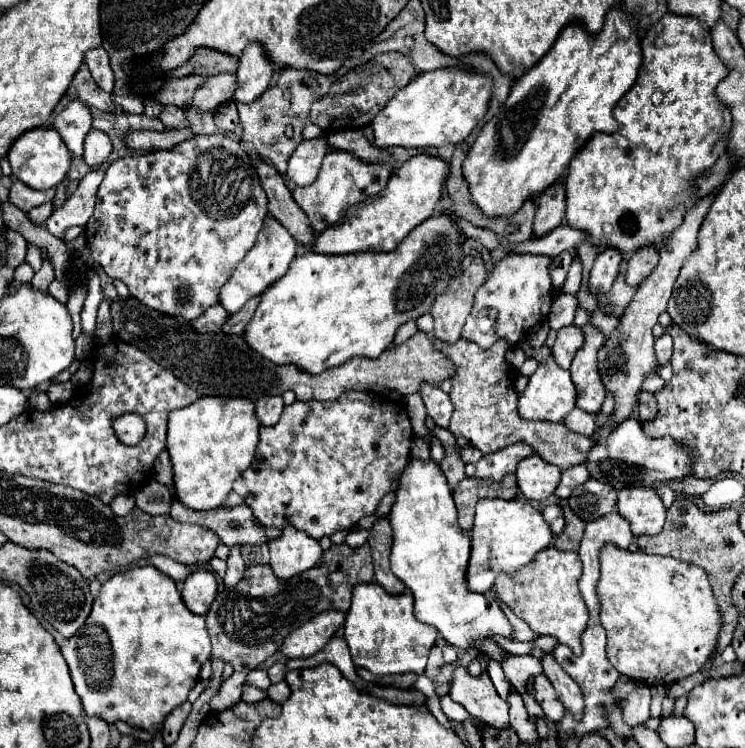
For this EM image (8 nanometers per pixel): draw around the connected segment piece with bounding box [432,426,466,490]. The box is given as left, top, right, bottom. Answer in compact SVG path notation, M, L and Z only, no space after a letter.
M434 426L432 434L442 442L444 450L446 450L446 458L440 462L440 468L442 468L444 476L446 476L446 480L448 480L448 486L454 490L458 486L458 482L466 478L466 474L464 474L464 462L458 456L458 444L456 444L454 436L446 428Z

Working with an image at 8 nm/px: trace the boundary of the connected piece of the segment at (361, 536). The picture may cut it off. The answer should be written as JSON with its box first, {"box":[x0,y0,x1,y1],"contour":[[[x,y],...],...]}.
{"box":[346,528,368,546],"contour":[[[352,528],[346,536],[346,544],[352,544],[352,546],[362,546],[368,538],[368,530],[364,528]]]}

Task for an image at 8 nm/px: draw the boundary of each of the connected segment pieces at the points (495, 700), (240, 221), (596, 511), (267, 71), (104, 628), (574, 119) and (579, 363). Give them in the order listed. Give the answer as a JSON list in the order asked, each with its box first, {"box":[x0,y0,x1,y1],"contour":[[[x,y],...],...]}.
[{"box":[450,666,508,730],"contour":[[[456,666],[450,696],[454,702],[462,704],[474,718],[486,722],[488,726],[506,730],[508,722],[508,704],[498,696],[488,674],[472,678],[466,668]]]},{"box":[86,134,268,322],"contour":[[[194,134],[190,140],[184,140],[182,144],[174,146],[170,150],[148,152],[148,154],[142,154],[142,156],[124,156],[124,158],[118,158],[114,164],[110,164],[110,168],[106,170],[106,176],[102,180],[102,186],[98,188],[98,202],[96,202],[96,210],[94,210],[94,222],[86,224],[86,246],[90,248],[90,258],[98,266],[102,266],[102,270],[110,278],[122,280],[136,300],[140,300],[142,304],[146,304],[148,308],[152,308],[156,312],[162,312],[166,316],[180,316],[180,318],[190,322],[190,320],[198,318],[202,312],[206,312],[206,308],[214,306],[218,302],[220,288],[232,276],[234,268],[246,256],[246,252],[254,246],[256,236],[258,236],[266,216],[268,216],[266,192],[260,186],[260,178],[256,174],[256,168],[254,168],[250,156],[246,154],[246,150],[242,148],[242,144],[232,140],[232,138],[226,138],[222,134],[212,134],[212,136]]]},{"box":[568,478,618,522],"contour":[[[590,478],[582,486],[578,486],[572,492],[572,496],[568,498],[572,512],[578,514],[586,522],[614,512],[616,502],[618,502],[616,488],[610,484],[604,484],[600,480],[594,480],[594,478]]]},{"box":[234,42,272,104],"contour":[[[250,42],[242,56],[238,58],[240,66],[236,70],[236,90],[234,100],[242,104],[254,102],[270,84],[272,78],[272,64],[264,56],[260,44]]]},{"box":[62,566,212,732],"contour":[[[134,566],[122,574],[114,574],[94,600],[92,612],[84,626],[62,646],[62,656],[70,666],[70,674],[78,696],[82,698],[86,716],[98,716],[108,724],[118,720],[146,732],[160,732],[164,718],[182,702],[196,686],[202,664],[210,658],[212,646],[204,616],[184,608],[180,592],[172,578],[166,578],[154,566]]]},{"box":[462,8,642,218],"contour":[[[612,8],[606,14],[602,32],[596,36],[588,34],[580,24],[566,26],[552,50],[536,66],[526,70],[512,86],[508,100],[502,104],[498,114],[484,124],[462,164],[462,174],[470,188],[470,200],[488,218],[512,216],[518,212],[526,200],[542,194],[546,188],[566,176],[568,164],[574,154],[578,154],[578,148],[586,146],[596,132],[612,134],[618,128],[616,120],[612,118],[612,108],[620,96],[634,86],[638,68],[642,64],[642,52],[634,24],[636,20],[632,20],[628,12]]]},{"box":[570,324,606,414],"contour":[[[592,324],[584,326],[582,332],[584,332],[584,346],[576,352],[574,362],[570,366],[570,374],[578,392],[576,406],[590,414],[596,414],[606,398],[606,390],[604,384],[600,382],[596,364],[596,354],[604,344],[604,336]]]}]

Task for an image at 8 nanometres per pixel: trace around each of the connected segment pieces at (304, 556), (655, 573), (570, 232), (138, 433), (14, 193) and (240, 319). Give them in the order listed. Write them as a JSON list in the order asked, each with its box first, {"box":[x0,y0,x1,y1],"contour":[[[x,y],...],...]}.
[{"box":[270,526,322,580],"contour":[[[292,526],[282,530],[282,538],[270,542],[270,566],[282,580],[314,568],[320,556],[322,548],[318,540],[306,536],[306,532],[298,532]]]},{"box":[600,546,722,686],"contour":[[[606,546],[600,554],[600,620],[608,634],[606,658],[624,676],[648,686],[668,686],[700,672],[714,656],[722,614],[706,572],[666,556]]]},{"box":[510,224,586,258],"contour":[[[562,224],[542,238],[530,238],[522,244],[510,244],[510,250],[524,252],[524,254],[544,254],[544,256],[556,258],[564,250],[576,248],[584,240],[586,240],[586,234],[582,230],[576,230],[576,228]]]},{"box":[114,414,146,446],"contour":[[[120,414],[116,420],[114,420],[114,434],[118,436],[118,440],[122,444],[132,446],[138,444],[141,438],[146,433],[146,424],[142,420],[142,416],[138,414]]]},{"box":[10,180,56,212],"contour":[[[14,180],[12,188],[10,188],[10,202],[14,206],[18,206],[24,212],[30,212],[32,208],[44,204],[44,202],[52,202],[54,200],[56,190],[34,190],[26,184],[22,184],[20,180]]]},{"box":[222,296,260,334],"contour":[[[256,296],[254,300],[248,300],[246,306],[242,310],[238,310],[236,314],[230,314],[226,324],[222,326],[222,332],[224,334],[242,334],[244,328],[246,328],[246,322],[250,322],[250,318],[254,316],[258,302],[260,302],[260,296]]]}]

